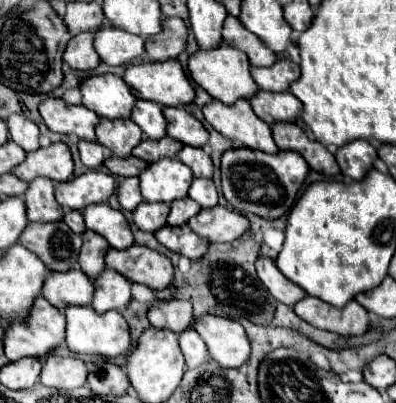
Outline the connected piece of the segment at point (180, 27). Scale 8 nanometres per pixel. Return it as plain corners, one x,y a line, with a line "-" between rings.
169,17
163,23
163,31
147,39
147,57
149,61
169,61
177,59
187,49
187,25
179,17

